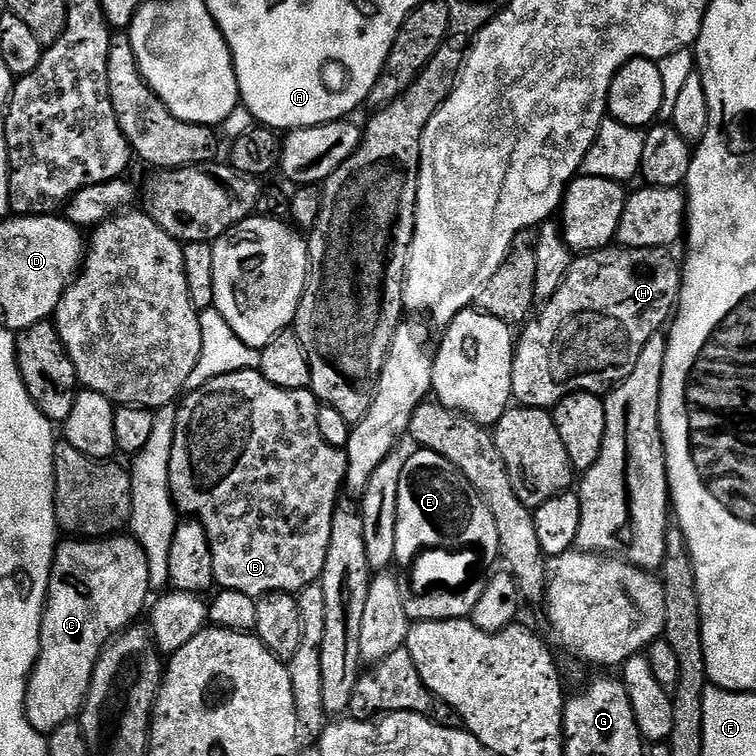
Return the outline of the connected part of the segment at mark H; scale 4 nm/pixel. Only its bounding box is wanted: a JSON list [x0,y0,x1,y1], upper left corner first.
[512,246,682,410]

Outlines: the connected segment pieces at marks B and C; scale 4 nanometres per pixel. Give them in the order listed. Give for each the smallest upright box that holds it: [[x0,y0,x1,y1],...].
[[168,370,348,598],[24,535,150,734]]

